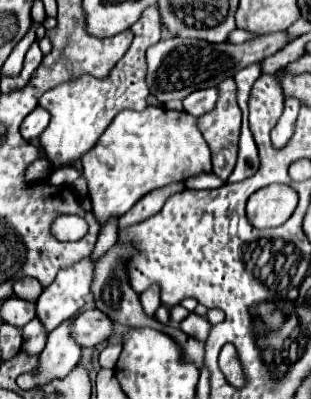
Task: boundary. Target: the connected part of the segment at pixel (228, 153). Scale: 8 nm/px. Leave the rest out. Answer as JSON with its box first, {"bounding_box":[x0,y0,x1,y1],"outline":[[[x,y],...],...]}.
{"bounding_box":[198,77,240,181],"outline":[[[232,77],[220,85],[220,97],[212,113],[198,117],[198,128],[212,151],[212,171],[228,181],[236,165],[238,135],[240,135],[240,107],[236,103],[236,83]]]}

